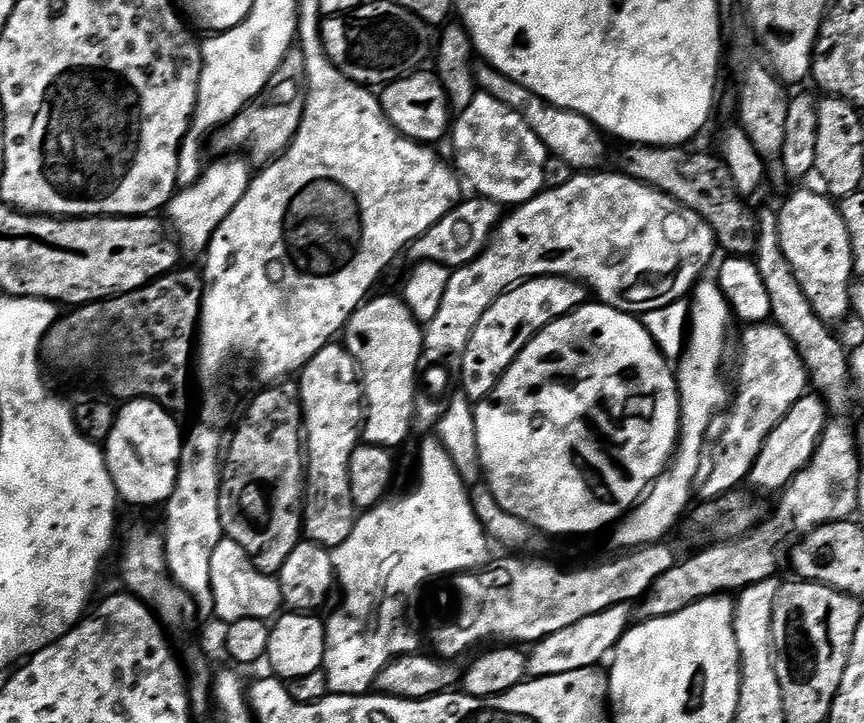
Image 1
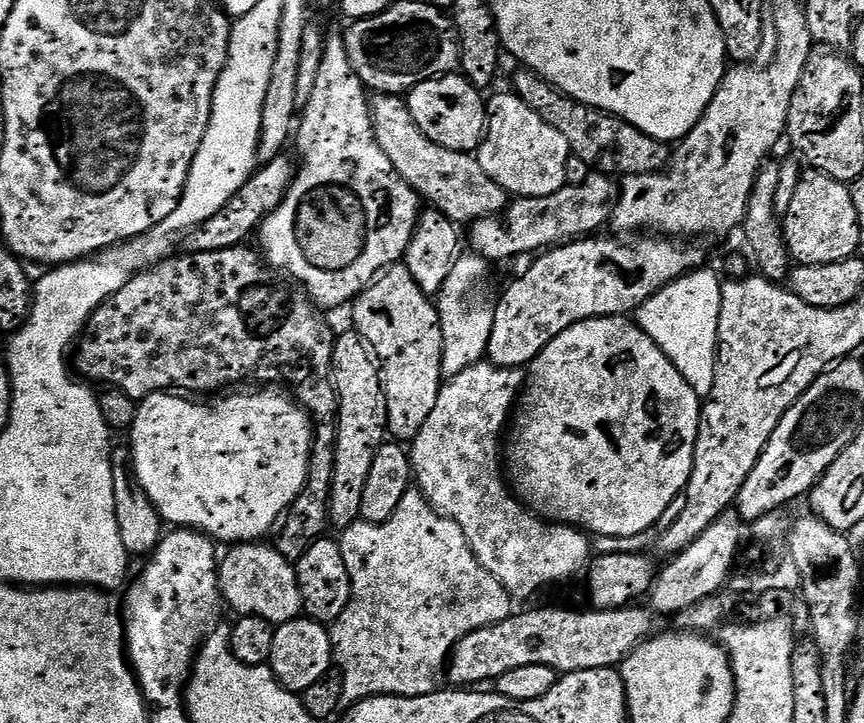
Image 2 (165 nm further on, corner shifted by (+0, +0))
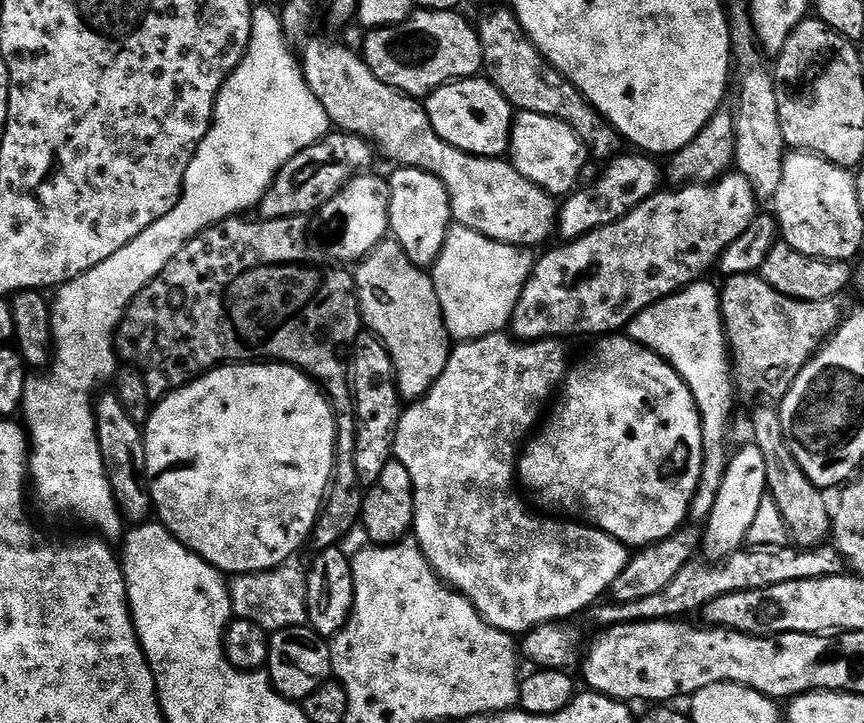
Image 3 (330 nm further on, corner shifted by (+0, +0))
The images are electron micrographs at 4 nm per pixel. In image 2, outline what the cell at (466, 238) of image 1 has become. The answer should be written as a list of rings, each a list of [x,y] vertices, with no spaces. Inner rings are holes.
[[[591,174],[581,185],[576,187],[562,187],[554,194],[542,198],[516,198],[505,207],[498,216],[487,216],[481,220],[473,220],[467,229],[466,244],[471,251],[483,260],[495,262],[495,260],[512,260],[515,256],[524,256],[527,252],[539,253],[541,250],[551,249],[565,242],[575,242],[589,234],[596,234],[603,224],[609,223],[612,209],[618,199],[618,188],[614,185],[613,177],[603,174]]]

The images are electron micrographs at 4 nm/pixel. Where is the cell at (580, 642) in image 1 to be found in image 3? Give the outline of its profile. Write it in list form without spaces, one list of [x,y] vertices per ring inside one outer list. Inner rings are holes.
[[[754,442],[747,443],[729,455],[726,474],[718,490],[718,498],[714,500],[714,510],[706,521],[708,529],[702,532],[702,552],[712,562],[724,560],[745,547],[750,528],[757,517],[758,506],[768,495],[766,461],[762,450],[758,450]]]

